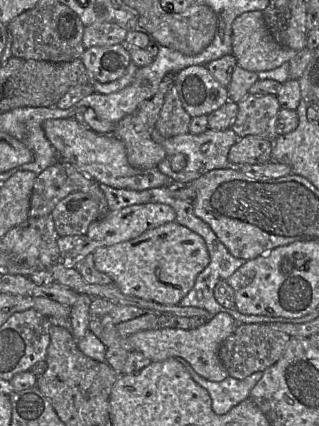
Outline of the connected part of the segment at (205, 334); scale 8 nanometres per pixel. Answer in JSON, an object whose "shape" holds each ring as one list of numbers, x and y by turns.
{"shape":[[219,313,195,329,143,330,132,334,130,341,133,351,142,352,152,362,160,362,168,358,182,358,202,378,212,382,221,382,228,377,228,373,219,360,219,349,237,325,238,323,229,314]]}

